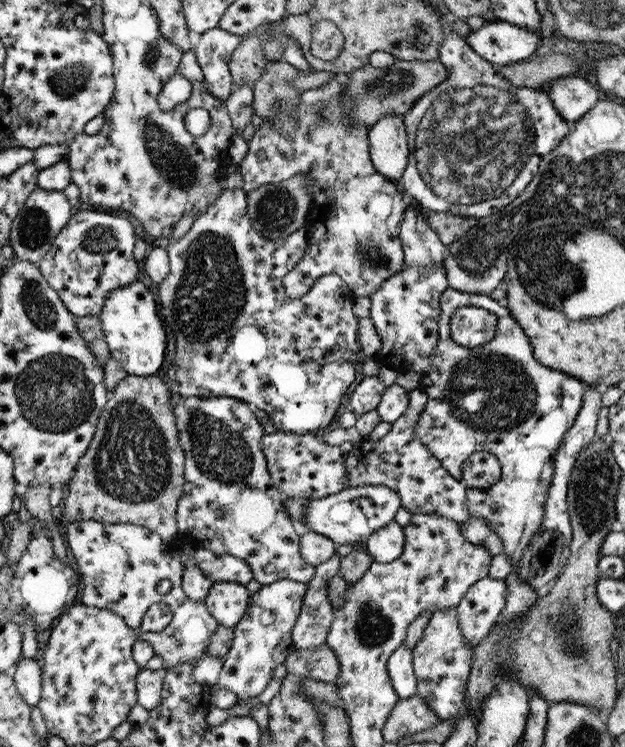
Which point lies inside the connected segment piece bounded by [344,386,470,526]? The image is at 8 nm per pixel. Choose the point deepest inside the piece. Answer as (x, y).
(398, 460)

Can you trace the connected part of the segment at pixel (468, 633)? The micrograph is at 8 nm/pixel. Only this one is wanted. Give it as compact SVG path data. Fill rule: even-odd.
M490 577L475 582L462 597L456 606L457 617L472 650L496 626L506 602L505 582Z

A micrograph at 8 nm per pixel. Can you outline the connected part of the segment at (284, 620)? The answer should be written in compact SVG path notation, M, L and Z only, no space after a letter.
M282 579L262 587L250 595L248 610L233 628L233 641L225 656L218 682L209 687L226 689L237 694L237 700L257 697L271 682L273 670L284 664L292 652L291 632L297 623L303 598L307 591L304 583Z

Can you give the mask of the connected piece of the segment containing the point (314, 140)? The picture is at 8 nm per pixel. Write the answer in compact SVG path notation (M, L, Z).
M344 75L334 76L332 81L322 87L301 91L300 102L295 106L297 129L293 132L293 137L284 136L278 128L264 120L262 126L258 127L260 129L256 128L254 137L247 142L246 156L238 164L244 180L242 190L246 196L259 186L279 183L294 175L307 174L307 193L311 198L306 222L307 249L296 267L286 273L282 280L282 286L292 300L308 295L317 280L324 276L340 276L354 297L370 298L388 278L406 268L399 226L408 201L396 182L382 176L374 168L369 155L369 129L365 124L359 124L358 115L349 112L347 108L347 98L343 95L346 81Z

